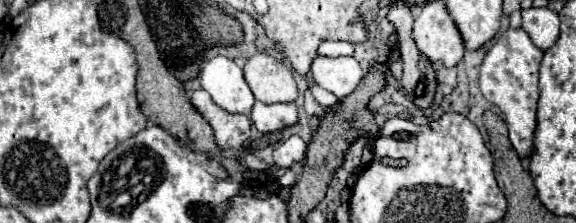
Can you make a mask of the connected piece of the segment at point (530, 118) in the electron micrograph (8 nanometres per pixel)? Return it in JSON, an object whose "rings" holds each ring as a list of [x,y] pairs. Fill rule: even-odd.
{"rings":[[[508,28],[488,48],[480,66],[480,90],[496,104],[506,120],[508,136],[520,158],[530,158],[534,152],[534,130],[536,130],[536,104],[538,104],[538,68],[544,52],[536,48],[530,36],[518,28]]]}

